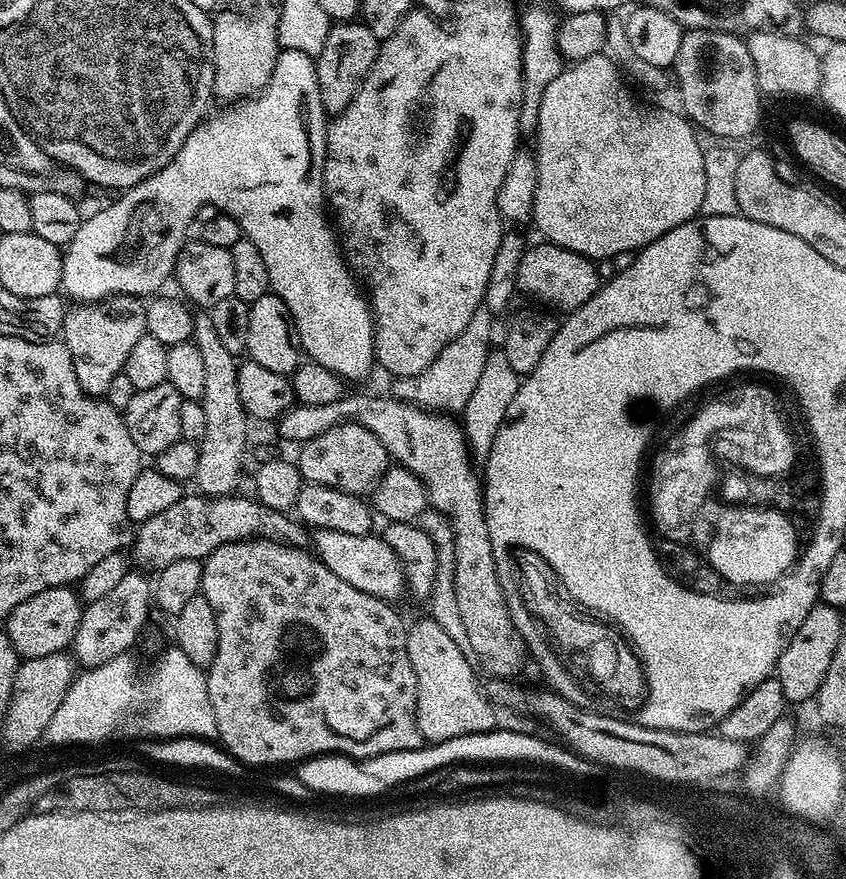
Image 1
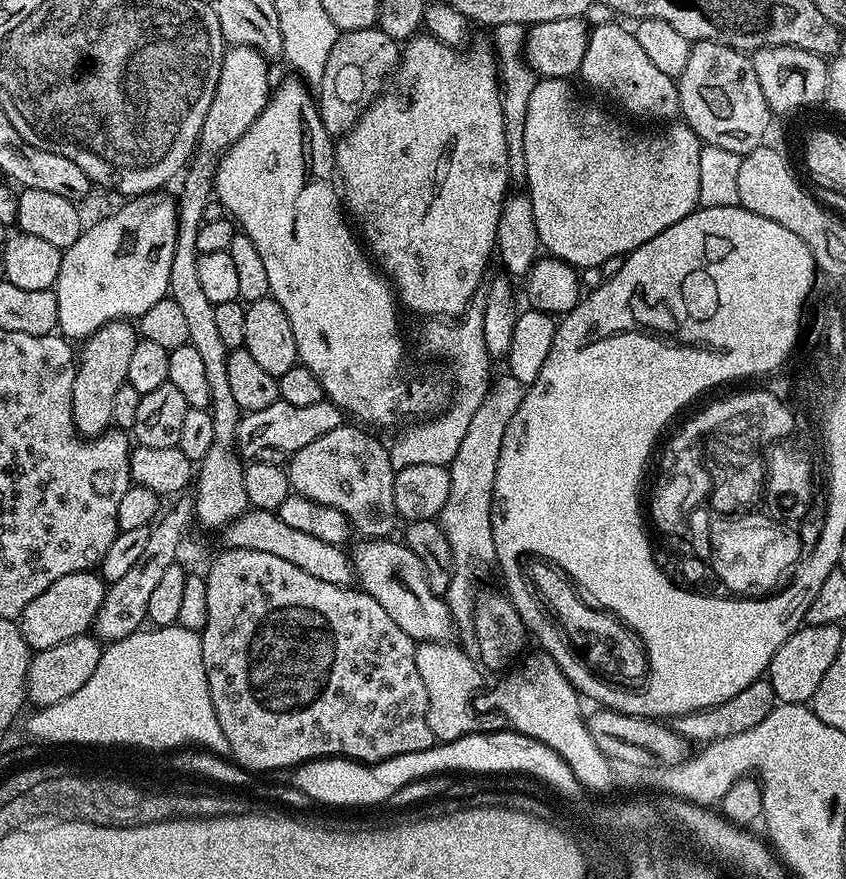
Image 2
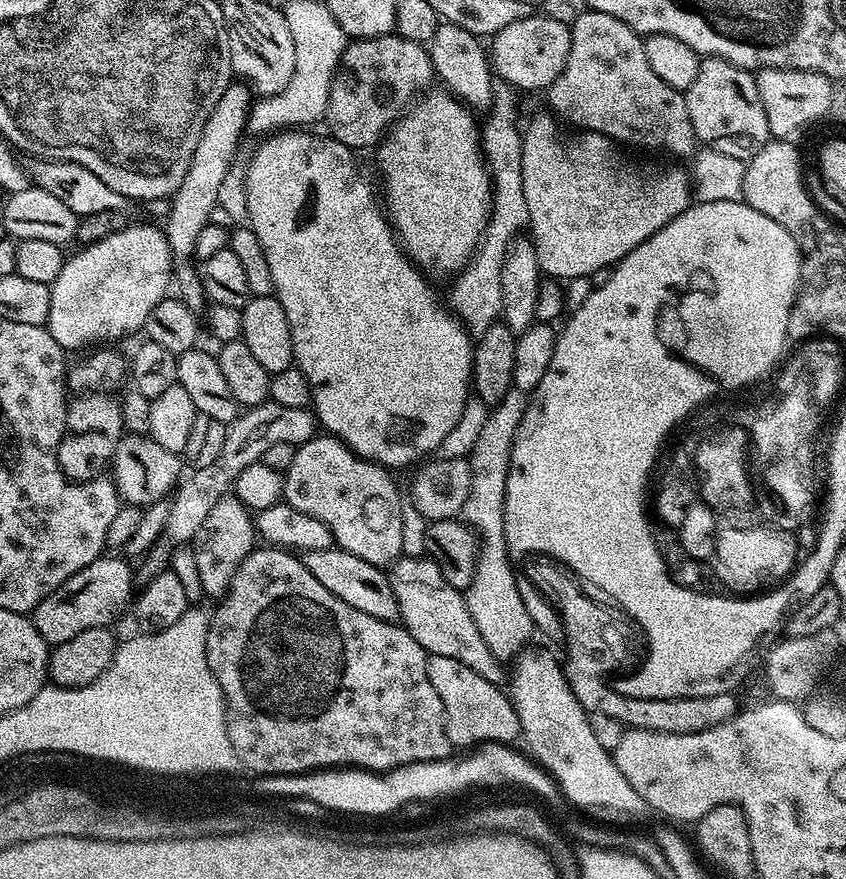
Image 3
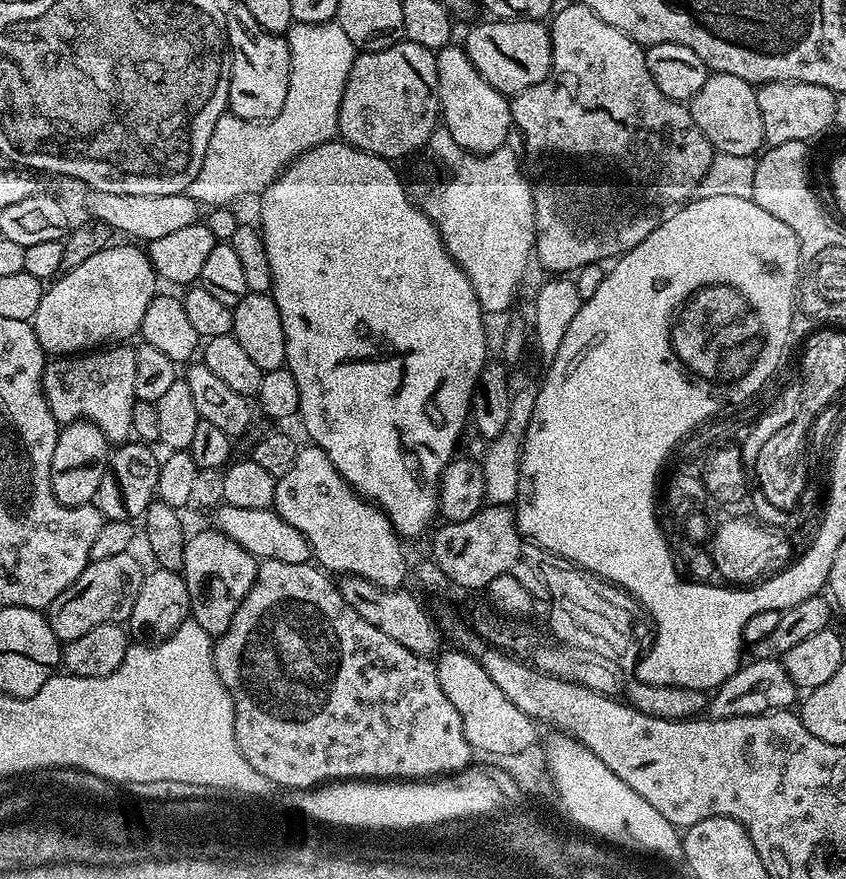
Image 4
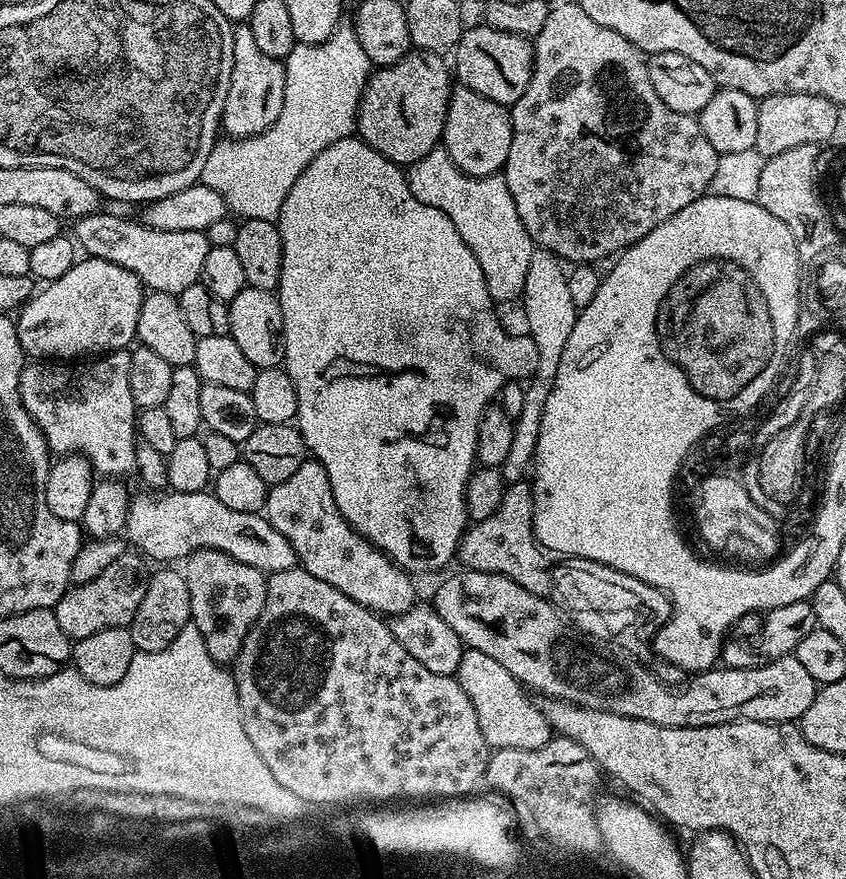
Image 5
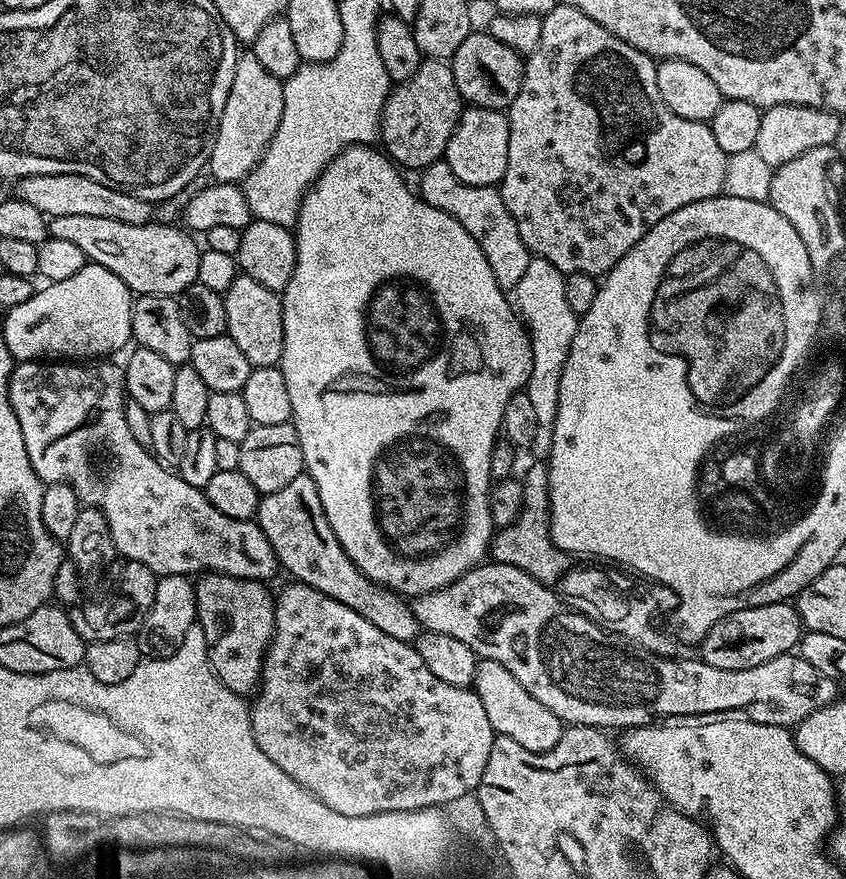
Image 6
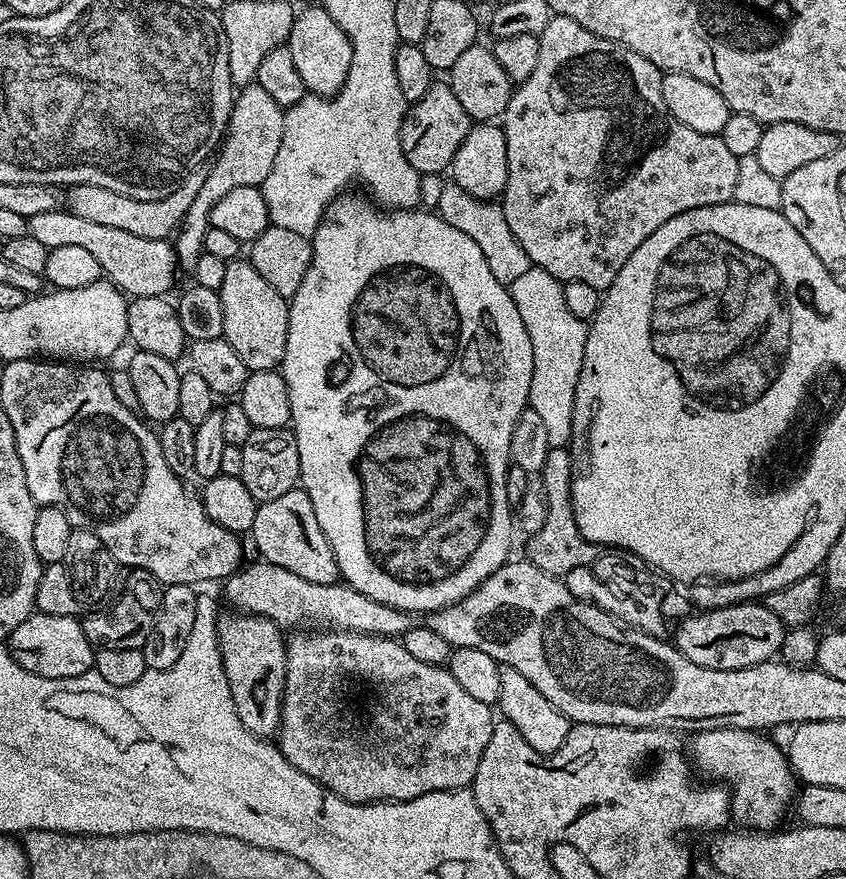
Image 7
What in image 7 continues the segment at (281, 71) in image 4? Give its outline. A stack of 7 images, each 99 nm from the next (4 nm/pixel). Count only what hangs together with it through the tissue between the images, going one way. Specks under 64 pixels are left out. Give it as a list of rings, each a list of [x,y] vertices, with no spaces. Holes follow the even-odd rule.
[[[253,82],[243,85],[235,93],[232,113],[228,119],[228,130],[224,133],[223,141],[211,161],[212,169],[207,169],[202,186],[198,189],[198,194],[194,194],[194,202],[190,202],[190,210],[186,210],[186,218],[174,236],[176,258],[181,269],[191,270],[204,253],[204,239],[210,226],[210,210],[214,210],[214,205],[222,198],[226,198],[230,190],[238,190],[238,186],[259,186],[264,183],[266,174],[270,174],[270,169],[274,166],[274,157],[278,154],[278,146],[282,146],[284,114],[285,109],[280,108],[278,102],[274,102],[274,98],[270,98],[270,94],[266,94],[266,90],[262,90],[260,84]]]

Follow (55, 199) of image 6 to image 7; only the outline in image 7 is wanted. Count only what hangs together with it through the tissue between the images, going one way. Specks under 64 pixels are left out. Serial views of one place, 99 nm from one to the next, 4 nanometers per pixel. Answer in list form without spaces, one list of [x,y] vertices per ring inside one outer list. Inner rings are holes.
[[[203,167],[196,168],[180,183],[180,187],[174,190],[174,194],[166,194],[166,198],[153,200],[126,198],[114,190],[105,190],[103,186],[74,184],[67,189],[66,208],[67,211],[78,214],[78,218],[87,218],[90,222],[111,226],[113,230],[127,230],[130,234],[138,234],[138,238],[168,240],[183,224],[186,210],[190,210],[190,202],[194,202],[194,194],[198,194],[205,175]]]

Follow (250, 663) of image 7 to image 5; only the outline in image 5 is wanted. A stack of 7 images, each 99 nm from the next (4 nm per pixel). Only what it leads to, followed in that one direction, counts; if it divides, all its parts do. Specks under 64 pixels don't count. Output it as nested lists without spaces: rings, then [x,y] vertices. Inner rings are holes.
[[[209,548],[190,553],[183,561],[182,571],[186,578],[186,586],[190,589],[191,623],[198,626],[198,634],[202,634],[210,658],[214,658],[214,662],[221,666],[231,665],[238,650],[242,650],[246,634],[262,612],[262,606],[266,602],[268,576],[254,566],[246,566],[246,562],[238,562],[238,558],[230,558],[230,554],[222,554],[222,550]]]

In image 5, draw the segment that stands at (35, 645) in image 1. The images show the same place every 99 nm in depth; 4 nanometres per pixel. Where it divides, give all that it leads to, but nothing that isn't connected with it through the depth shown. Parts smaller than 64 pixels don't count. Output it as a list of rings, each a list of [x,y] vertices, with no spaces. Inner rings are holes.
[[[125,550],[122,558],[114,561],[114,566],[102,570],[94,582],[72,584],[54,609],[58,626],[62,626],[62,634],[75,642],[90,638],[90,634],[98,634],[98,630],[128,628],[146,594],[150,572],[149,569],[144,569],[144,564],[146,565],[146,560],[143,555]]]

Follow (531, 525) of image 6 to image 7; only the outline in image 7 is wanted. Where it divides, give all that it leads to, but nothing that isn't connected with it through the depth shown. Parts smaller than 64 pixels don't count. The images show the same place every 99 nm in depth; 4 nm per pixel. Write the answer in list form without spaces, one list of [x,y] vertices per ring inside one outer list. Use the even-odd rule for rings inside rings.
[[[567,447],[549,448],[546,454],[546,466],[538,474],[538,483],[544,490],[546,498],[546,522],[542,522],[542,530],[531,533],[527,537],[528,553],[526,559],[529,564],[538,566],[546,574],[563,578],[575,570],[577,566],[594,564],[602,554],[601,545],[592,544],[578,530],[578,522],[574,518],[572,509],[572,490],[567,483],[560,484],[560,472],[571,473],[572,458]]]

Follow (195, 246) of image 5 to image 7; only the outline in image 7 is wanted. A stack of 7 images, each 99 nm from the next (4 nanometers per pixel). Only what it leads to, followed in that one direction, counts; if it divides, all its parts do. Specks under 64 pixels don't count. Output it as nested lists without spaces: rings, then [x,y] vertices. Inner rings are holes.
[[[63,207],[28,217],[28,235],[38,238],[48,249],[82,246],[93,258],[98,258],[101,273],[129,297],[168,296],[178,273],[176,249],[168,240],[138,238],[138,234],[130,234],[127,230],[113,230],[111,226],[78,218],[78,214]]]

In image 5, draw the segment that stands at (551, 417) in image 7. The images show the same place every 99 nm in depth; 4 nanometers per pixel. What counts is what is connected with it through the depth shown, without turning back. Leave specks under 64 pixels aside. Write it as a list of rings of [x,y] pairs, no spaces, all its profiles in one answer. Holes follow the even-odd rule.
[[[533,247],[530,270],[526,270],[522,305],[524,304],[524,320],[528,323],[527,335],[532,337],[534,346],[538,346],[538,370],[527,381],[524,390],[526,402],[522,402],[522,414],[515,420],[513,442],[502,465],[502,473],[508,484],[516,484],[525,479],[535,461],[544,403],[546,398],[550,398],[550,390],[558,374],[558,362],[562,358],[562,350],[566,350],[566,338],[570,338],[570,330],[574,330],[578,310],[570,299],[567,281],[568,272],[560,257],[545,248]]]

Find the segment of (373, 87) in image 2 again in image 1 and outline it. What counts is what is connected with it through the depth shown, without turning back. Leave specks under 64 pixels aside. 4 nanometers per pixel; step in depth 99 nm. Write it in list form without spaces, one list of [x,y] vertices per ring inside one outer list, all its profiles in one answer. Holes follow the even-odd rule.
[[[336,22],[326,34],[326,46],[322,46],[322,54],[315,57],[316,77],[318,78],[318,94],[322,98],[325,113],[335,114],[346,110],[354,98],[354,94],[362,86],[366,74],[374,66],[376,56],[380,52],[381,41],[362,22]]]

